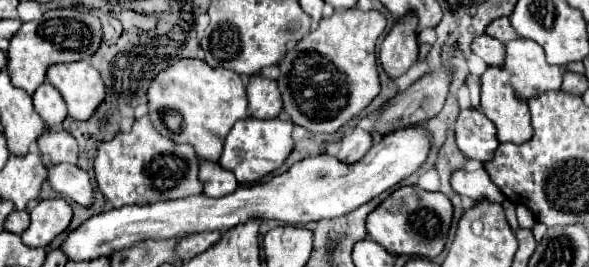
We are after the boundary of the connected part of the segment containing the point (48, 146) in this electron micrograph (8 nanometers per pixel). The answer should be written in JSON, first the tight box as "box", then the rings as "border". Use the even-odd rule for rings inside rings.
{"box":[37,130,77,164],"border":[[[65,130],[45,132],[43,136],[39,136],[37,146],[39,146],[41,154],[47,154],[53,164],[57,164],[57,162],[75,164],[77,162],[77,140]]]}

